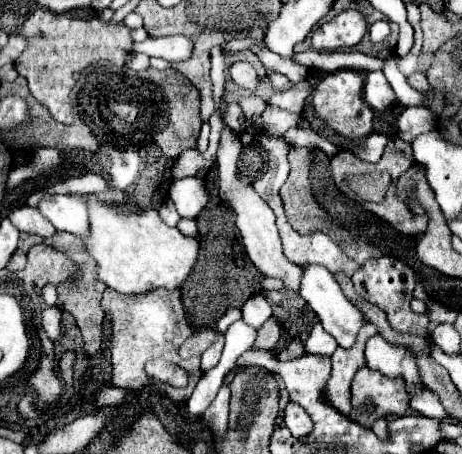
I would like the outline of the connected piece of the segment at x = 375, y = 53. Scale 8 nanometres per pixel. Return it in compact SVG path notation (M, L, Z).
M391 23L391 33L385 41L381 43L371 43L371 39L361 39L359 45L353 47L353 51L361 51L365 55L371 55L371 57L387 57L395 51L395 45L397 45L397 35L399 35L399 29L395 23Z

